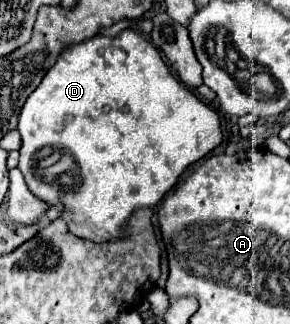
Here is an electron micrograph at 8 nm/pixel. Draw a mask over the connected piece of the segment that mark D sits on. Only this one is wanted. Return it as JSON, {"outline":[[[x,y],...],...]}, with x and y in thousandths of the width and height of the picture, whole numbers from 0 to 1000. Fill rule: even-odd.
{"outline":[[[428,90],[400,114],[331,108],[317,120],[297,120],[283,133],[269,133],[269,139],[228,145],[200,170],[200,188],[186,194],[186,207],[172,207],[172,219],[152,231],[145,256],[90,306],[90,318],[76,330],[76,349],[69,349],[62,404],[76,417],[76,460],[69,460],[62,522],[76,528],[97,583],[124,608],[159,614],[159,627],[193,633],[221,657],[262,657],[262,676],[228,676],[241,713],[255,725],[283,731],[283,738],[310,738],[310,744],[331,744],[331,750],[400,738],[414,725],[414,713],[428,707],[434,676],[455,664],[462,645],[476,645],[476,639],[538,639],[552,627],[552,614],[607,571],[614,546],[641,528],[641,515],[676,503],[683,491],[710,485],[766,435],[752,355],[710,318],[697,318],[655,275],[641,275],[614,244],[593,238],[593,225],[579,219],[572,194],[552,176],[545,151],[490,102],[476,102],[462,90]]]}

